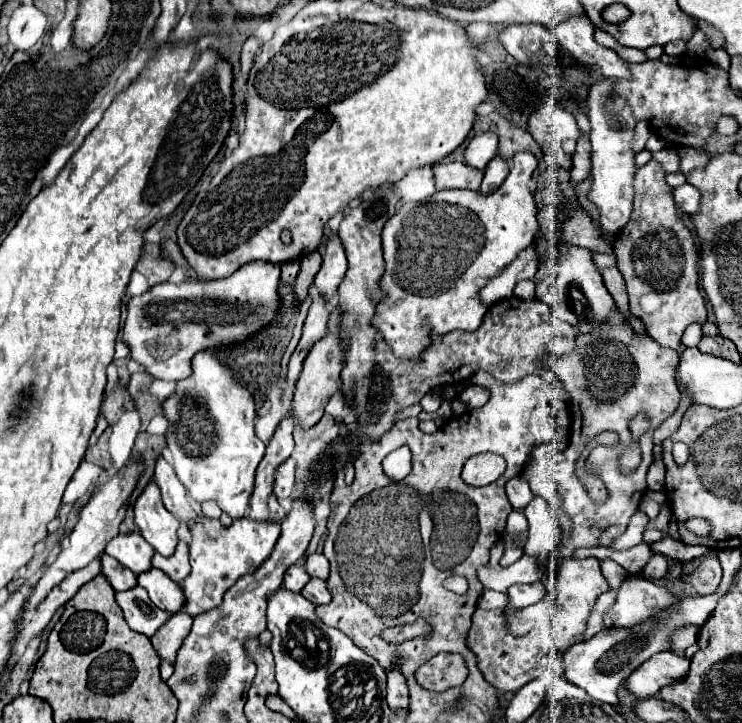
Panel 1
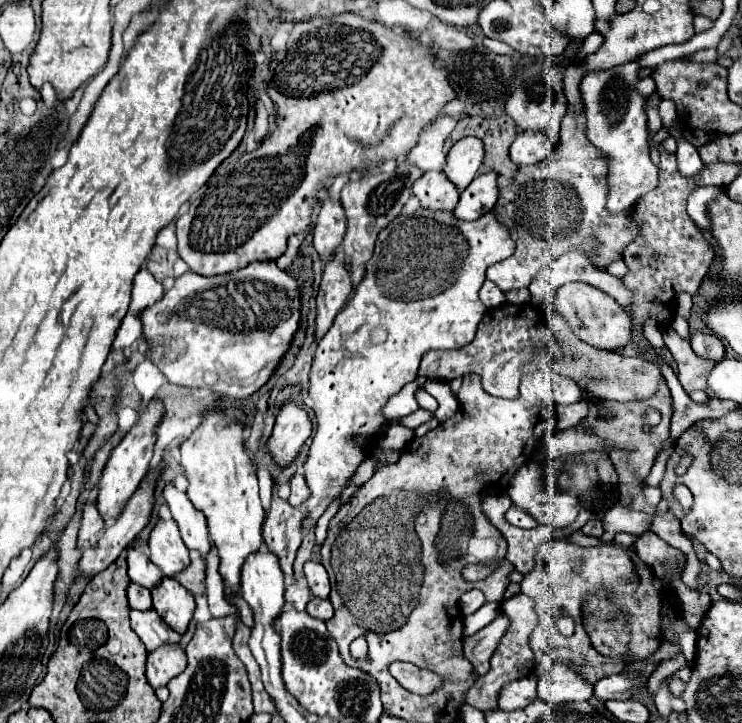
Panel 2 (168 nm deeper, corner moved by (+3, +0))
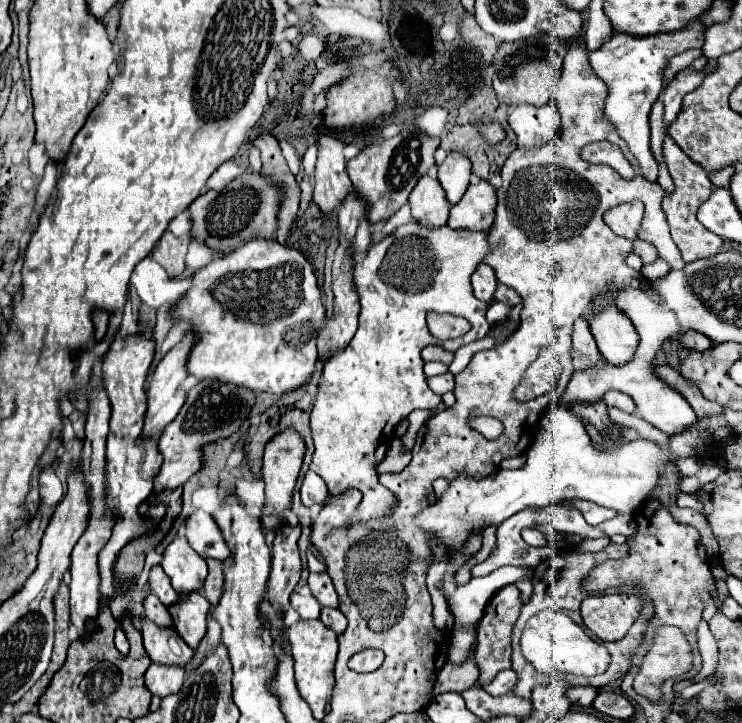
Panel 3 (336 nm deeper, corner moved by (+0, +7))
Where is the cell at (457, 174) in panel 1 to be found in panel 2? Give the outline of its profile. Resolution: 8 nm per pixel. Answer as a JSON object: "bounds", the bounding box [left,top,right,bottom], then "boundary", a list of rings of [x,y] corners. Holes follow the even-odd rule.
{"bounds":[412,171,460,211],"boundary":[[[426,171],[412,185],[412,195],[420,199],[424,209],[432,211],[452,211],[460,199],[454,183],[450,183],[442,171]]]}

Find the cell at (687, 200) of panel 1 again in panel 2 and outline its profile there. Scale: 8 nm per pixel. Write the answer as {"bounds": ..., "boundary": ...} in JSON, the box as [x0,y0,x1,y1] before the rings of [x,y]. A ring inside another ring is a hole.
{"bounds":[688,187,722,231],"boundary":[[[698,187],[688,197],[688,215],[696,221],[696,225],[702,231],[708,231],[712,227],[708,219],[708,203],[712,203],[720,193],[722,193],[720,187]]]}

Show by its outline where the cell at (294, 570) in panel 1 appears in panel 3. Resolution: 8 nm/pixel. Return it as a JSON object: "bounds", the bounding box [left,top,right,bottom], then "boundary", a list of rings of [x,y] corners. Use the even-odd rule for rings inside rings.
{"bounds":[291,592,321,620],"boundary":[[[299,592],[291,594],[291,606],[297,610],[297,614],[303,620],[317,618],[319,610],[321,610],[321,604],[315,600],[315,596],[311,596],[311,594],[299,594]]]}

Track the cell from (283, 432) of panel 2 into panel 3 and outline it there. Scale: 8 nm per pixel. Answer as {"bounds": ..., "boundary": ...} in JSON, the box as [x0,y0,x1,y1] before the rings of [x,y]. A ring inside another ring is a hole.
{"bounds":[261,428,305,512],"boundary":[[[285,428],[265,446],[261,478],[265,482],[265,502],[273,504],[277,512],[291,506],[291,492],[295,488],[305,456],[305,442],[295,428]]]}

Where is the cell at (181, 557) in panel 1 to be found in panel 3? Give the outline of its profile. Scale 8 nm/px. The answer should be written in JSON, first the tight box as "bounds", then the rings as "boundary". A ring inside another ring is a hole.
{"bounds":[201,558,223,604],"boundary":[[[207,558],[205,562],[209,566],[209,574],[201,586],[201,592],[211,604],[217,604],[221,590],[223,590],[223,568],[221,568],[223,564],[219,560],[211,560],[211,558]]]}

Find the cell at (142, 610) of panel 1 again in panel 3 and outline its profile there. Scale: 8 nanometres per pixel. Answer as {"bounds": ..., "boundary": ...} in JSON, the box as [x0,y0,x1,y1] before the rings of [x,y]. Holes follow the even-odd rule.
{"bounds":[141,618,193,666],"boundary":[[[145,618],[141,620],[141,634],[151,662],[185,666],[193,656],[193,650],[187,648],[187,642],[175,632],[173,626],[157,626]]]}

